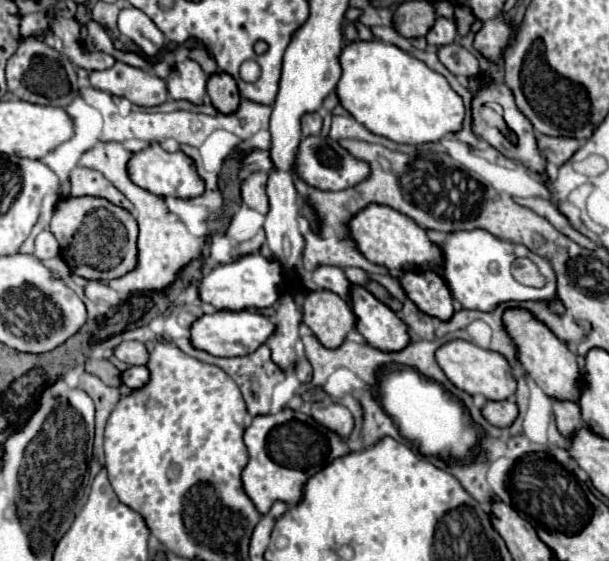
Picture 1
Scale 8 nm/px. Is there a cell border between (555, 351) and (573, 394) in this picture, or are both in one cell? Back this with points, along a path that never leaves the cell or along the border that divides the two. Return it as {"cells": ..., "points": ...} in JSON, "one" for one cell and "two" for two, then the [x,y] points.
{"cells":"one","points":[[566,394]]}

